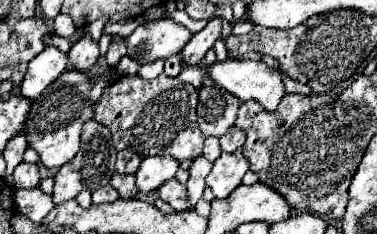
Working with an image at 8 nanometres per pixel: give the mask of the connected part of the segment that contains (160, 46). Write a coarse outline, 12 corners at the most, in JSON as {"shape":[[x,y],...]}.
{"shape":[[171,19],[147,21],[127,37],[139,65],[177,55],[191,31]]}

